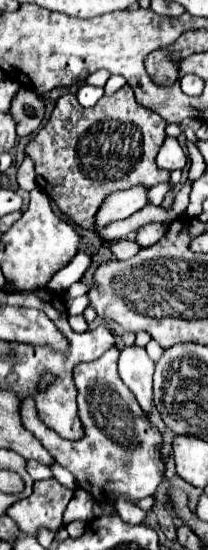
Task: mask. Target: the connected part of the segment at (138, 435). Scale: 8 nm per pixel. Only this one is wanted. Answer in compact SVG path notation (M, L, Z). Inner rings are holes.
M111 347L105 355L91 363L79 363L73 369L73 383L77 389L77 407L79 419L83 423L85 435L79 441L67 441L59 437L55 431L45 427L39 419L33 397L23 399L21 403L21 421L27 431L31 431L43 447L57 459L57 463L69 469L81 489L87 489L97 501L113 501L121 519L137 525L143 521L145 511L135 507L133 501L153 495L155 489L163 481L165 465L157 447L161 443L161 435L149 421L143 421L143 411L139 409L135 395L123 385L117 373L119 349ZM121 495L129 495L131 501Z

